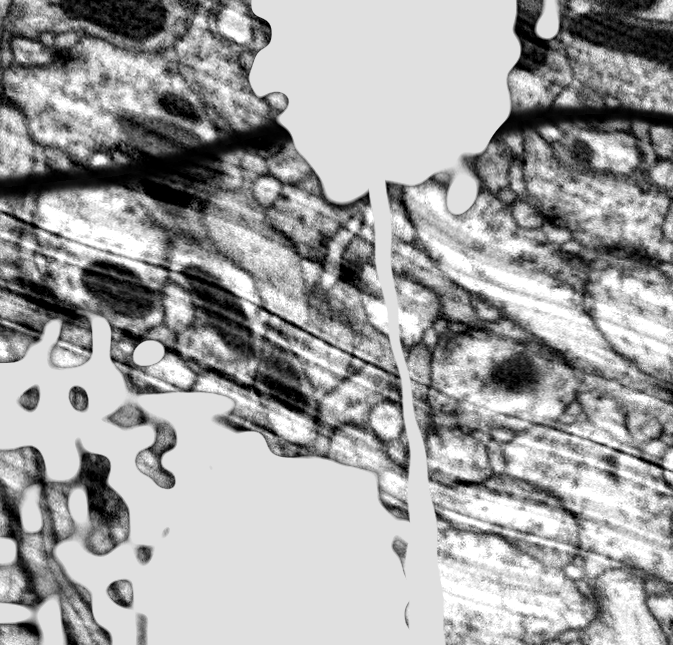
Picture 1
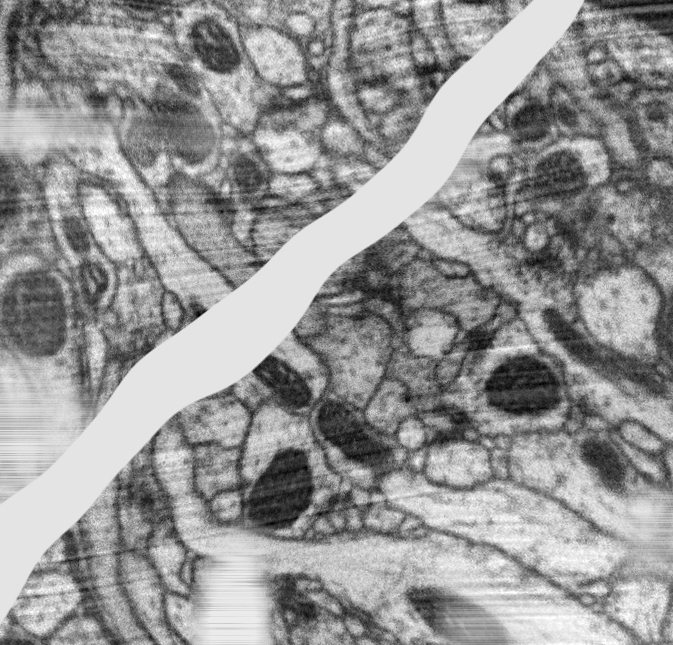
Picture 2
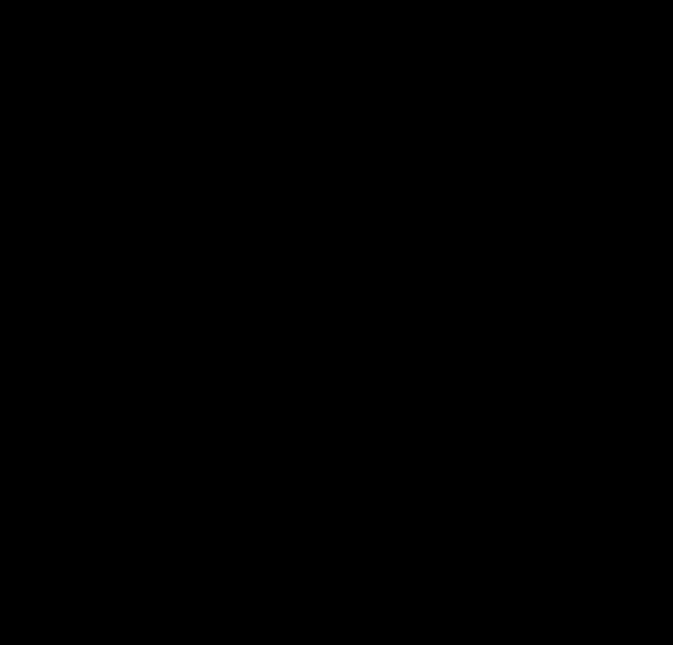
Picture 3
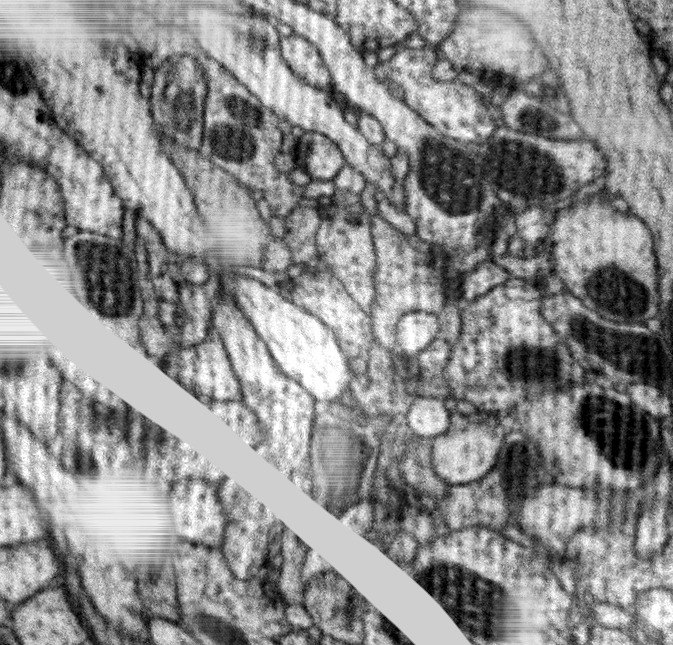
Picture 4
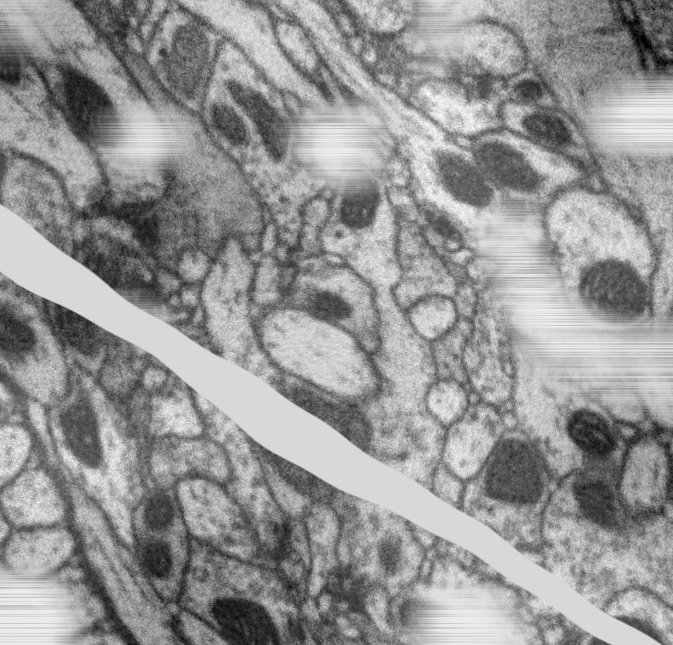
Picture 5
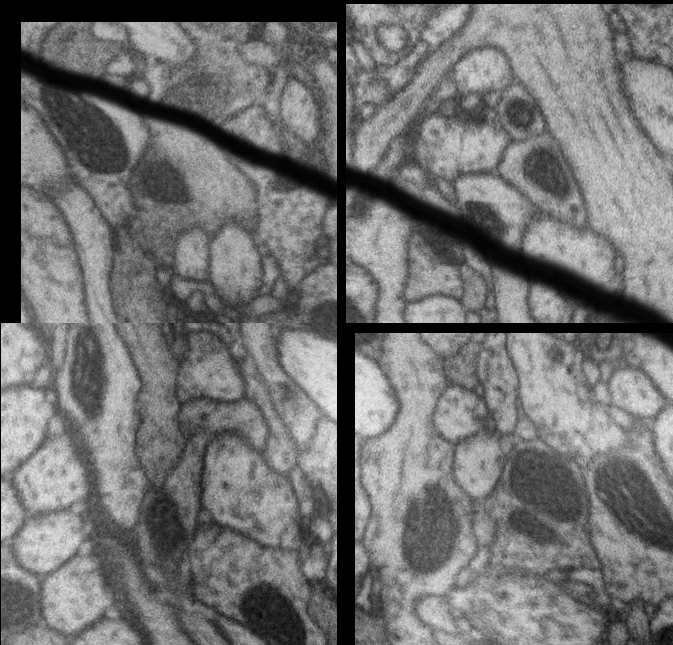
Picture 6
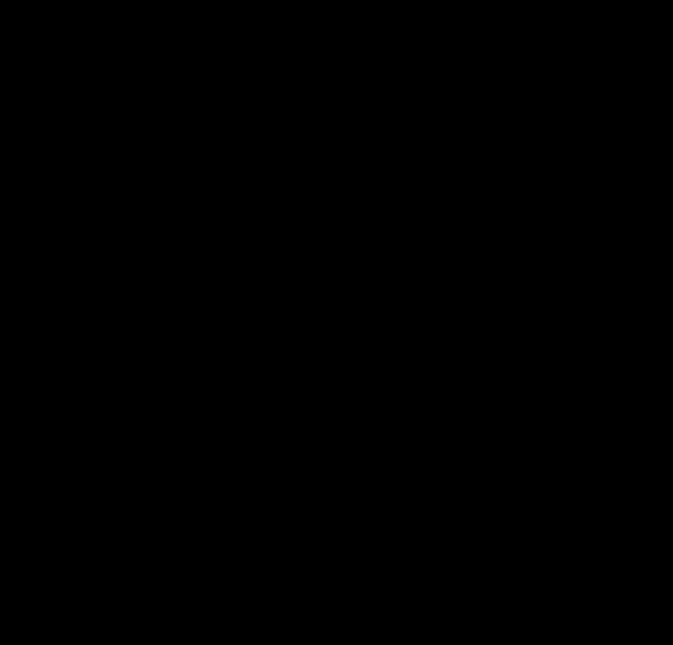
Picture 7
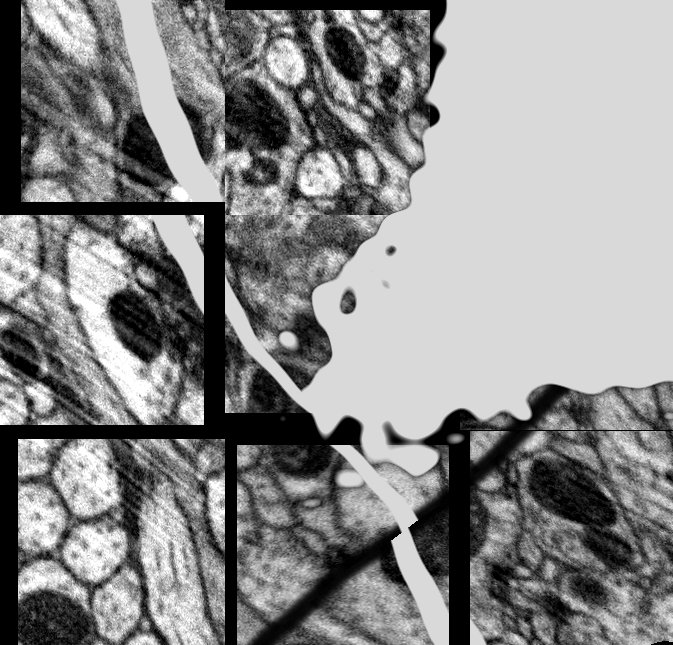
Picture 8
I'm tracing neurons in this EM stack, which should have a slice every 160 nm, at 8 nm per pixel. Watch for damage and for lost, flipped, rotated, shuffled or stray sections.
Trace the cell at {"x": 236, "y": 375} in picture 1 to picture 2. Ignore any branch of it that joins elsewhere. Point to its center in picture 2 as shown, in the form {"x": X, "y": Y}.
{"x": 273, "y": 362}

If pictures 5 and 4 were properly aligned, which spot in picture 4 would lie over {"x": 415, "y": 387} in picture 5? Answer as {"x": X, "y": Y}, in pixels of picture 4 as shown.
{"x": 398, "y": 404}

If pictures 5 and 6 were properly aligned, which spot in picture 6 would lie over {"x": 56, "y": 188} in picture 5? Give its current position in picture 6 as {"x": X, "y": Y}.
{"x": 55, "y": 208}

